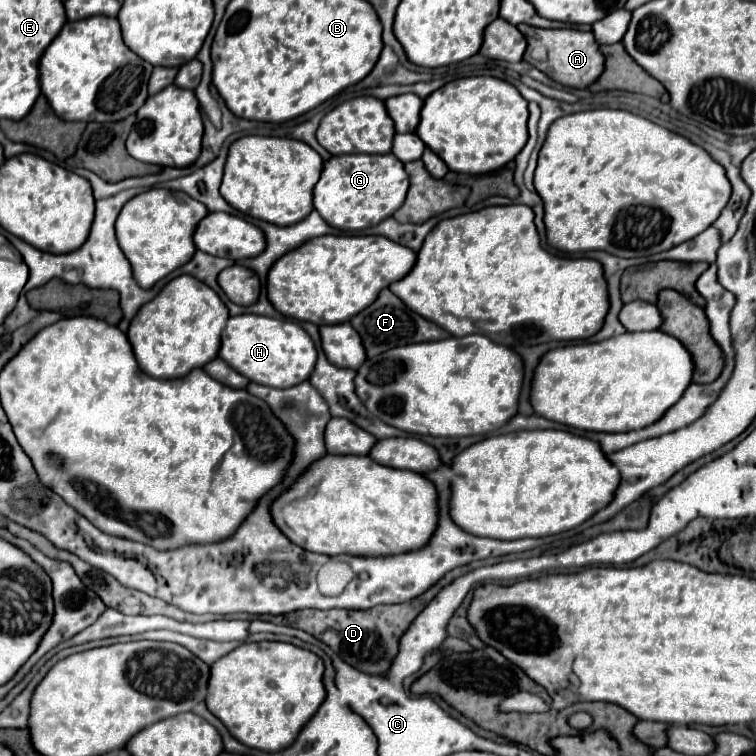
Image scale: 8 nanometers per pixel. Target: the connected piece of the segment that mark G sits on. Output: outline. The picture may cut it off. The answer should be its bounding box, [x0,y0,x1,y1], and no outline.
[315,154,409,232]

